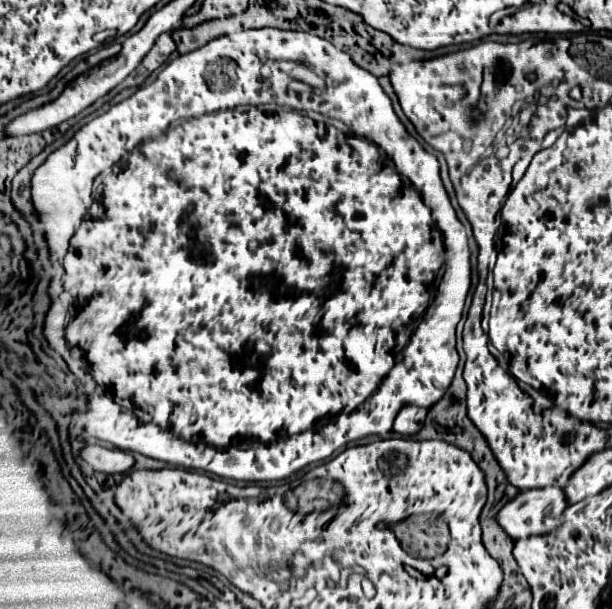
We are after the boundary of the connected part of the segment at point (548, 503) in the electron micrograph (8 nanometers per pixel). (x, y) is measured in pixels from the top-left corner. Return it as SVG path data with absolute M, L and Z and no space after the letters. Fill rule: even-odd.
M547 486L541 490L521 490L515 498L511 498L497 514L497 524L509 534L513 540L527 538L533 534L547 534L561 522L561 514L567 508L567 500L561 488Z

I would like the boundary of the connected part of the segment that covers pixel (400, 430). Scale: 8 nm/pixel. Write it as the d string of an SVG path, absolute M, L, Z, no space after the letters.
M405 406L397 418L395 418L395 424L393 424L393 430L397 434L403 434L403 436L413 436L421 430L423 426L423 420L427 416L427 410L425 408L417 408L417 406Z

